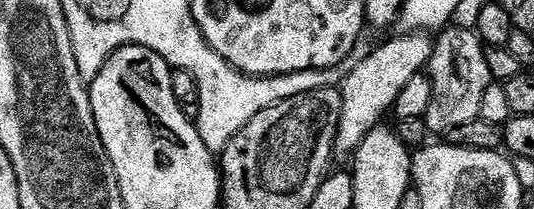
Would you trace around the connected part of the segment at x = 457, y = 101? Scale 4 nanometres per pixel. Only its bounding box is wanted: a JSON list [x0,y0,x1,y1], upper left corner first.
[425,25,494,135]

